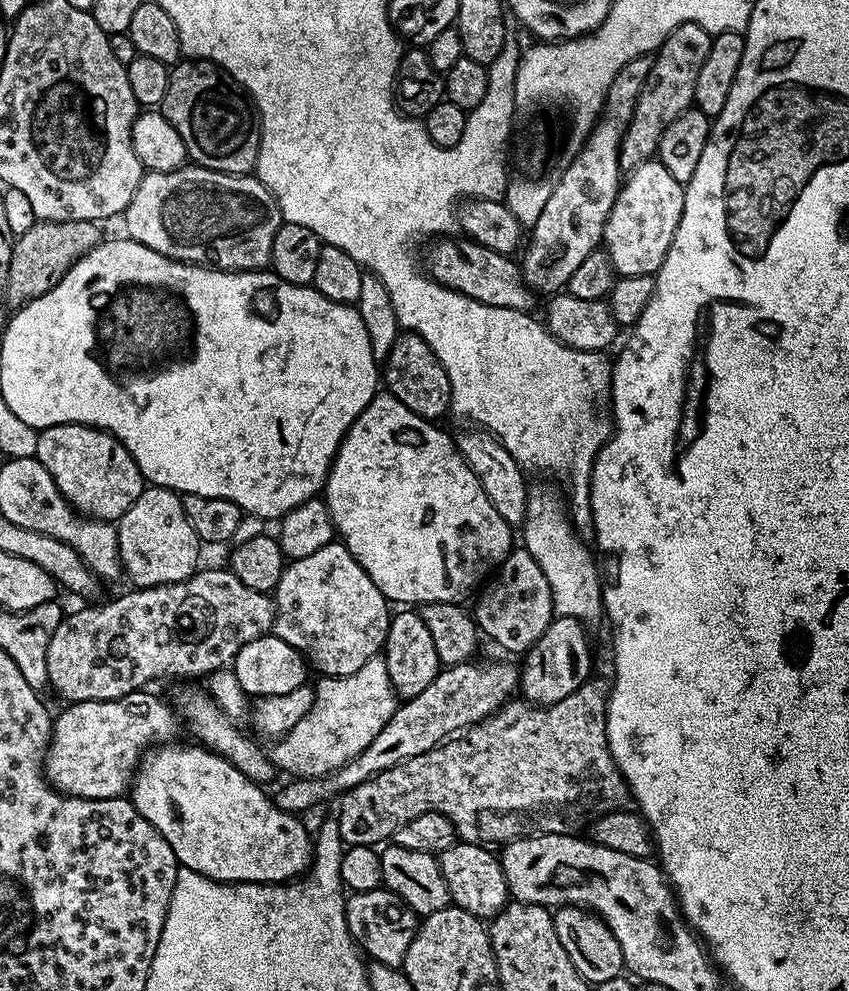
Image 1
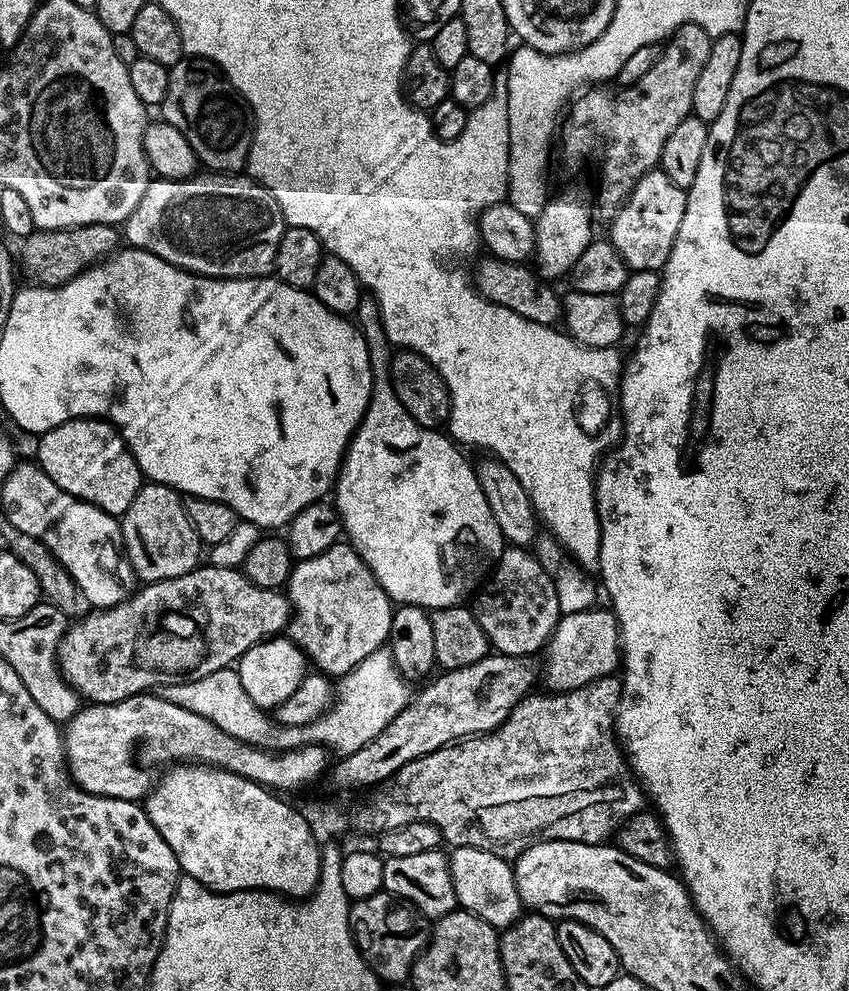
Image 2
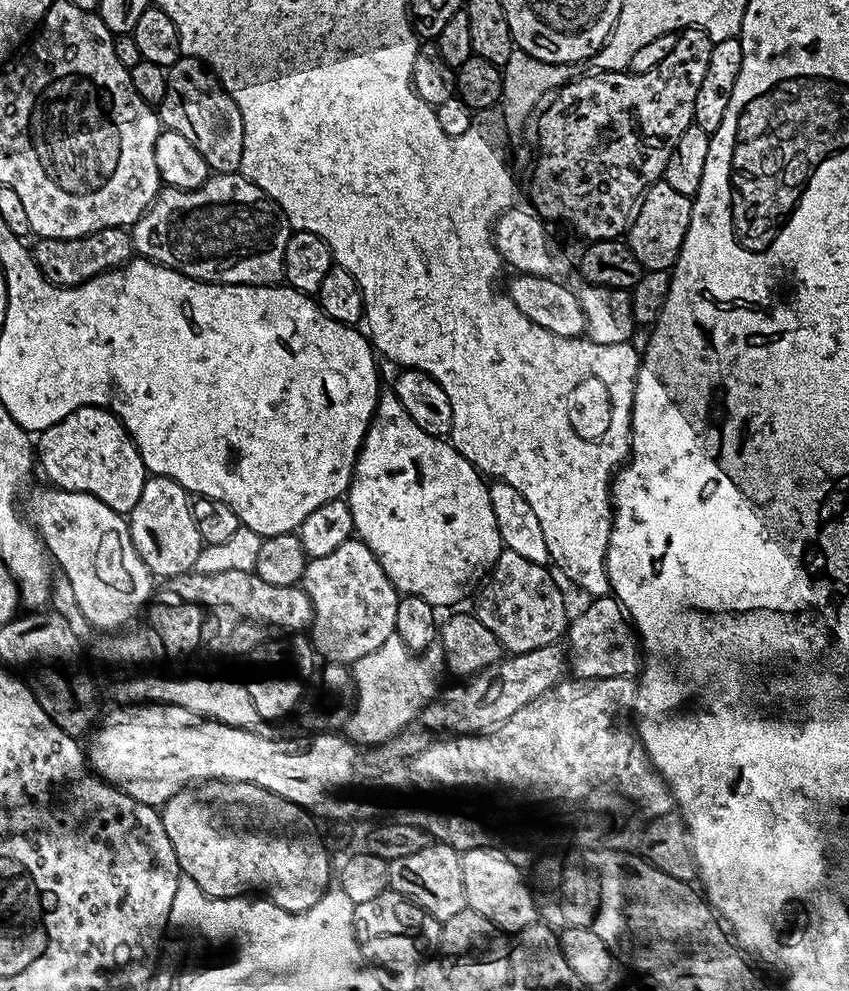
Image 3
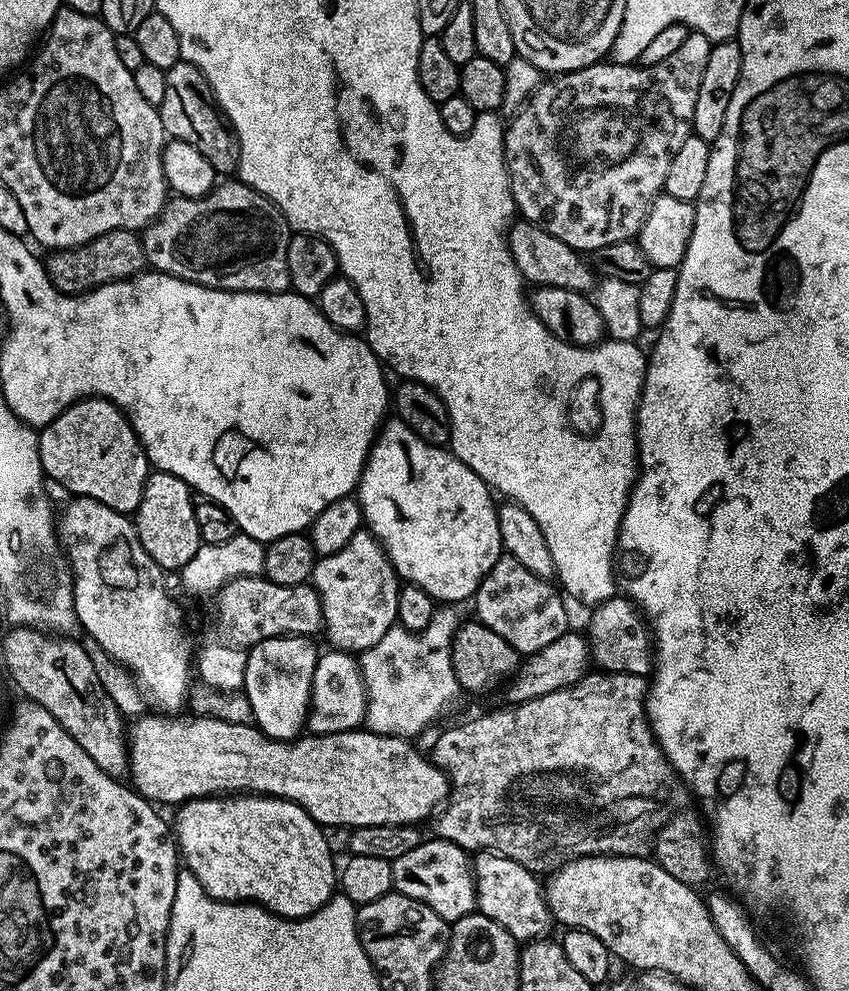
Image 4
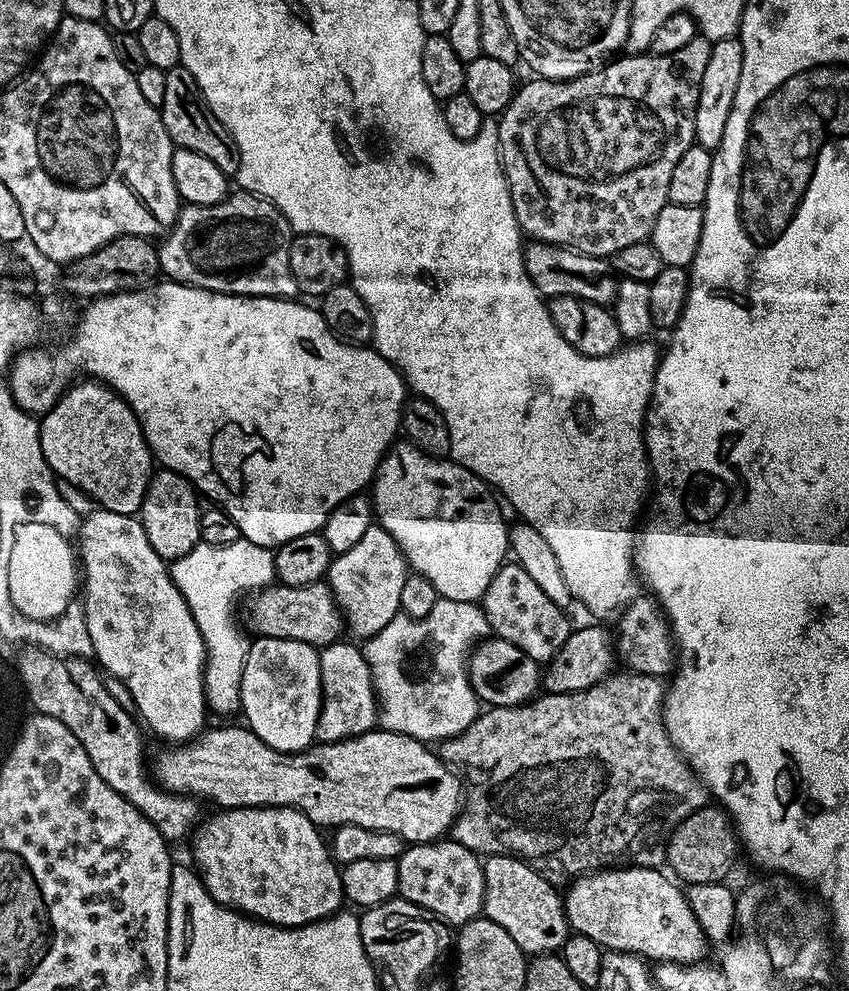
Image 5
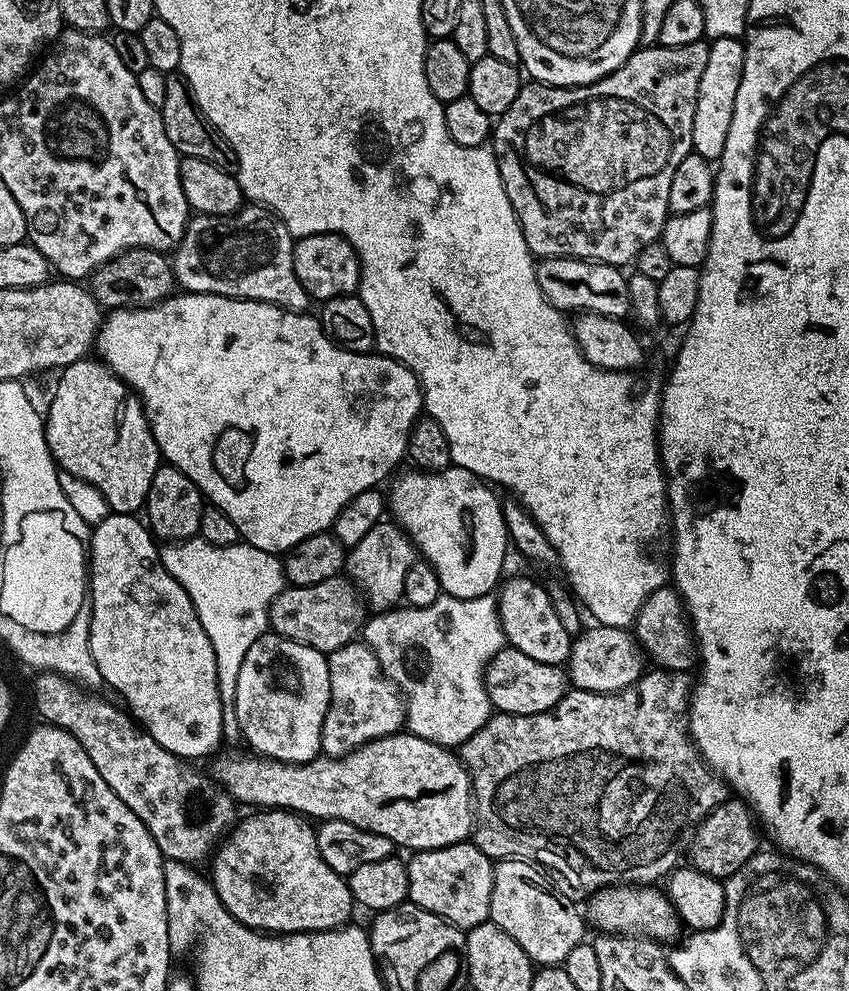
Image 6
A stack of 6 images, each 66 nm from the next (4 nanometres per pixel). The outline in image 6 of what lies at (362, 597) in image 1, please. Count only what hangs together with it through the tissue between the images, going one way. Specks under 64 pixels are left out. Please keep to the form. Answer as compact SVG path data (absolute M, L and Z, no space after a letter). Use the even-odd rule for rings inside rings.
M385 518L366 533L358 546L347 549L343 571L347 579L362 593L367 607L373 613L387 612L401 603L406 582L406 570L418 559L415 544L399 524Z

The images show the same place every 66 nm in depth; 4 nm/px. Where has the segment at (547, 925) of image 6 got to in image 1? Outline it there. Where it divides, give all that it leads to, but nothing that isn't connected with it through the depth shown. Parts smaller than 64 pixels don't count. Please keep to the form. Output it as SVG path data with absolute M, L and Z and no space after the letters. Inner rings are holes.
M458 842L450 850L439 853L442 878L446 878L448 899L455 907L466 910L488 922L510 902L506 874L502 874L500 857L491 847L483 844Z

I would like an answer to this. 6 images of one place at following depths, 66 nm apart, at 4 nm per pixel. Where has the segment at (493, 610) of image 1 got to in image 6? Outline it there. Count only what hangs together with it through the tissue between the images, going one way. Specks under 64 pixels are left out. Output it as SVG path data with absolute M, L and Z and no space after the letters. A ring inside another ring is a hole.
M522 576L508 577L499 585L496 594L499 610L500 626L505 641L511 646L527 654L534 661L546 662L547 665L563 665L572 649L572 638L564 630L556 610L550 604L549 593L530 579Z

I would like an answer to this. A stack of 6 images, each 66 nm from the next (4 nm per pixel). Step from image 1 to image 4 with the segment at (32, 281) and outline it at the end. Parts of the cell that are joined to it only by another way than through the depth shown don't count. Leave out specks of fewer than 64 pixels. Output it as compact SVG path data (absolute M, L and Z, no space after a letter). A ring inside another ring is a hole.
M131 228L110 230L77 248L62 248L47 257L50 282L59 292L79 294L89 292L115 280L125 280L145 271L144 241Z

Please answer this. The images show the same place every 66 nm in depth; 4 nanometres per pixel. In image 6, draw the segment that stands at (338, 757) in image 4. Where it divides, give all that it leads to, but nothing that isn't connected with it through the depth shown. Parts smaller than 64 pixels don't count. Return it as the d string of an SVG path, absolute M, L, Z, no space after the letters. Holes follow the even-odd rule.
M407 730L372 740L339 758L321 754L305 764L287 764L251 750L243 751L221 751L211 761L210 767L212 779L231 794L237 805L253 804L251 807L256 810L287 810L305 818L317 816L320 822L339 818L342 822L358 825L362 830L381 833L382 838L390 838L393 846L400 847L401 844L407 850L445 848L454 842L467 841L473 835L470 817L474 812L474 793L468 770L459 755L453 749L418 738Z

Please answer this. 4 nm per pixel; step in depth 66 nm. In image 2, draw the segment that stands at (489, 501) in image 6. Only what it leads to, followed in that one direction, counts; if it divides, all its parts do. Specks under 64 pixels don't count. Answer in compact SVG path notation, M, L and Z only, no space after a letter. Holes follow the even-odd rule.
M371 298L361 299L358 310L354 313L354 316L358 321L360 333L364 335L366 350L370 354L372 397L368 403L364 421L360 423L359 428L357 428L356 433L352 435L352 440L348 444L348 452L344 456L344 462L340 466L340 474L336 477L334 485L334 503L336 509L340 511L340 519L342 521L343 531L346 533L347 543L356 549L356 553L366 562L366 566L374 574L374 578L380 583L382 590L386 590L386 594L397 605L413 604L425 610L455 608L463 601L460 599L462 599L472 587L475 589L477 585L493 571L494 565L505 550L506 541L502 531L498 528L498 523L494 520L494 515L490 512L489 503L486 502L482 487L479 485L477 469L474 467L473 462L471 464L471 462L460 453L463 451L461 451L443 431L435 428L427 428L418 422L414 422L414 418L408 413L406 406L402 406L402 402L398 402L398 394L394 390L390 375L394 345L386 338L386 330L380 321L380 311L378 310L375 300Z

